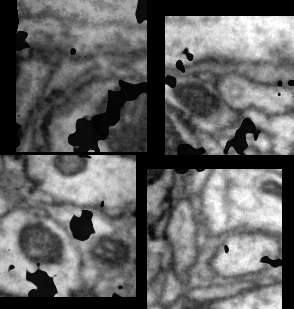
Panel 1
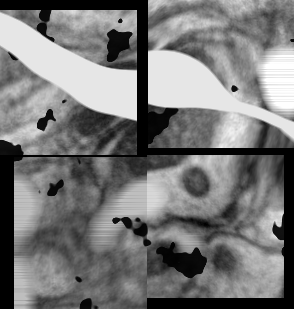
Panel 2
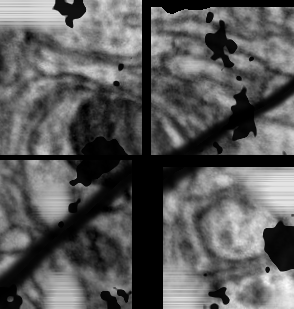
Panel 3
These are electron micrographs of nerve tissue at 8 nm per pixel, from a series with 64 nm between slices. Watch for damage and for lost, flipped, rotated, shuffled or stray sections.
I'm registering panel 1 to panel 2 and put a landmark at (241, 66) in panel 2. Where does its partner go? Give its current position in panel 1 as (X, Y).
(74, 84)

